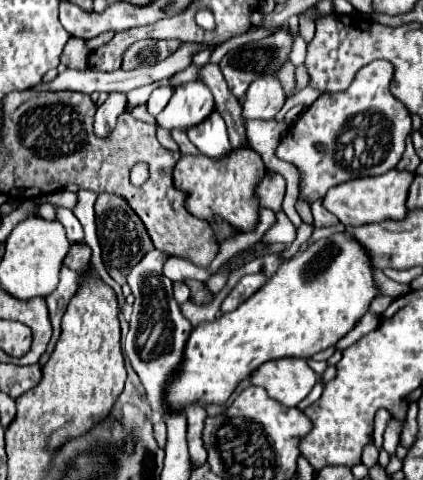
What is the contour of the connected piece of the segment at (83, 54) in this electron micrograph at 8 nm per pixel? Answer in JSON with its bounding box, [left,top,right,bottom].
[61,37,89,69]

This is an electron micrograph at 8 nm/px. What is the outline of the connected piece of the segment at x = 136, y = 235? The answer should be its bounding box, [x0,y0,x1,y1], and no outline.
[95,193,153,285]

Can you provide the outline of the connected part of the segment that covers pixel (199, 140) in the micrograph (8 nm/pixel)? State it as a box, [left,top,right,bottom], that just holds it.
[185,109,231,159]

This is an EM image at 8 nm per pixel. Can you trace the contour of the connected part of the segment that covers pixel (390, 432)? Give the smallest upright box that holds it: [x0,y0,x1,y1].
[383,417,403,455]

